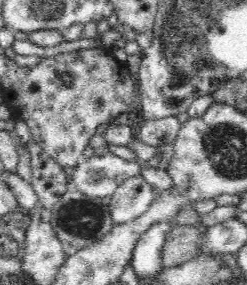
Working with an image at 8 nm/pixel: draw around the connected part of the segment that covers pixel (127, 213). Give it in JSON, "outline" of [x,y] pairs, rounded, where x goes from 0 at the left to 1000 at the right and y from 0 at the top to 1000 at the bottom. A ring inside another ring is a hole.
{"outline":[[[571,614],[538,618],[490,642],[453,681],[441,716],[457,786],[486,789],[563,765],[603,737],[632,677],[628,656],[591,639]]]}

